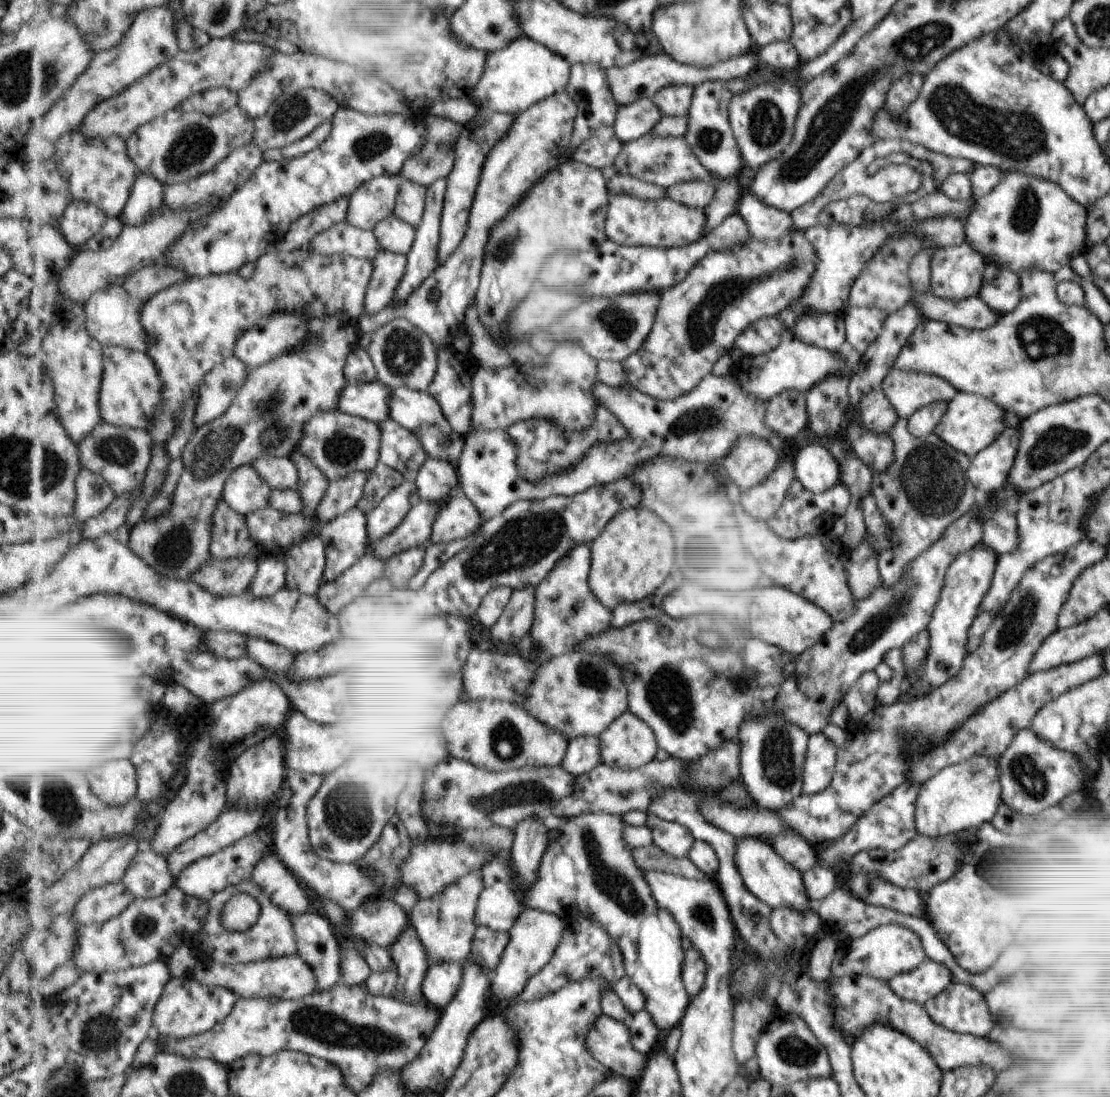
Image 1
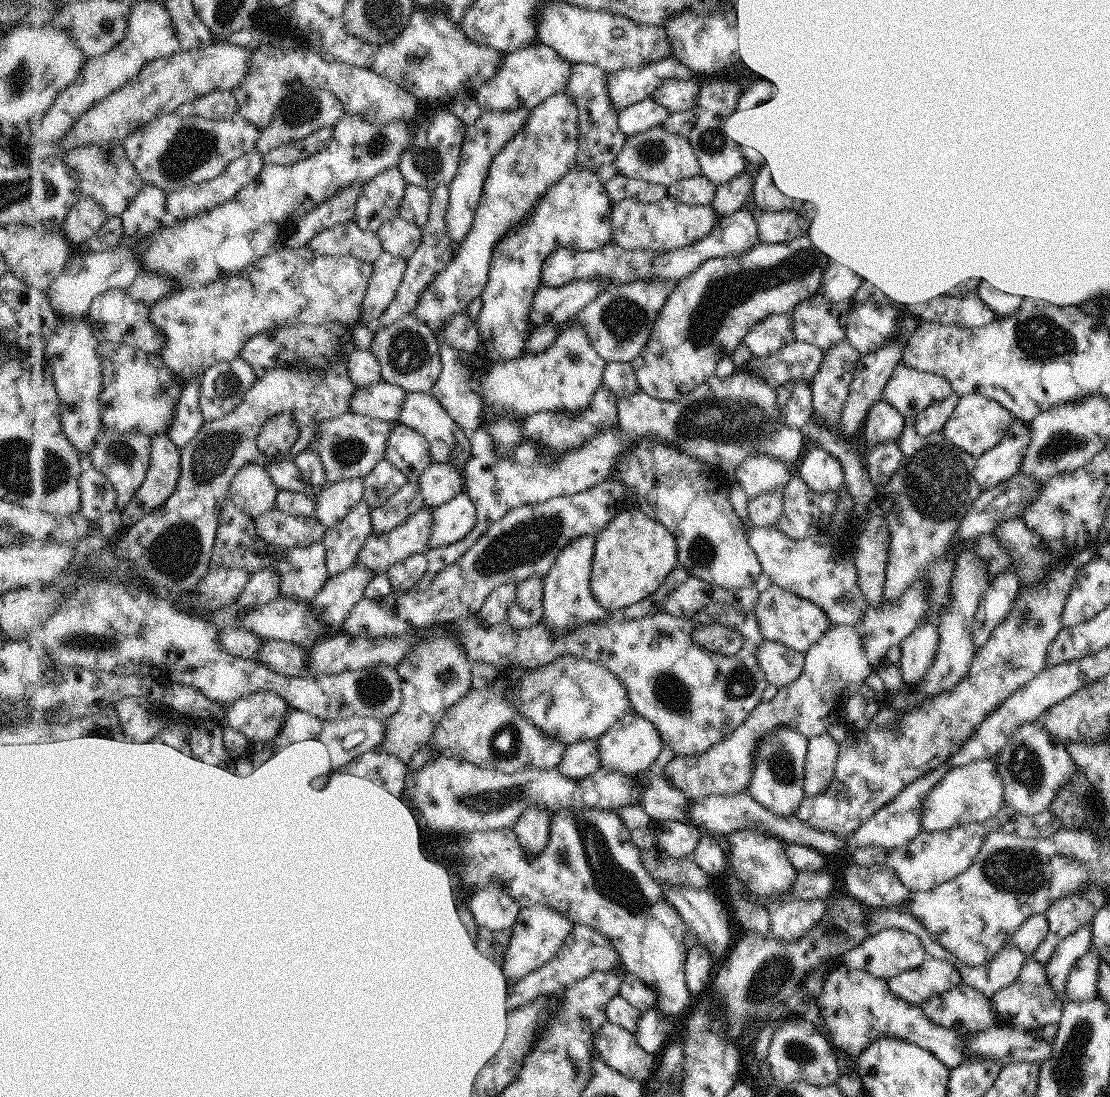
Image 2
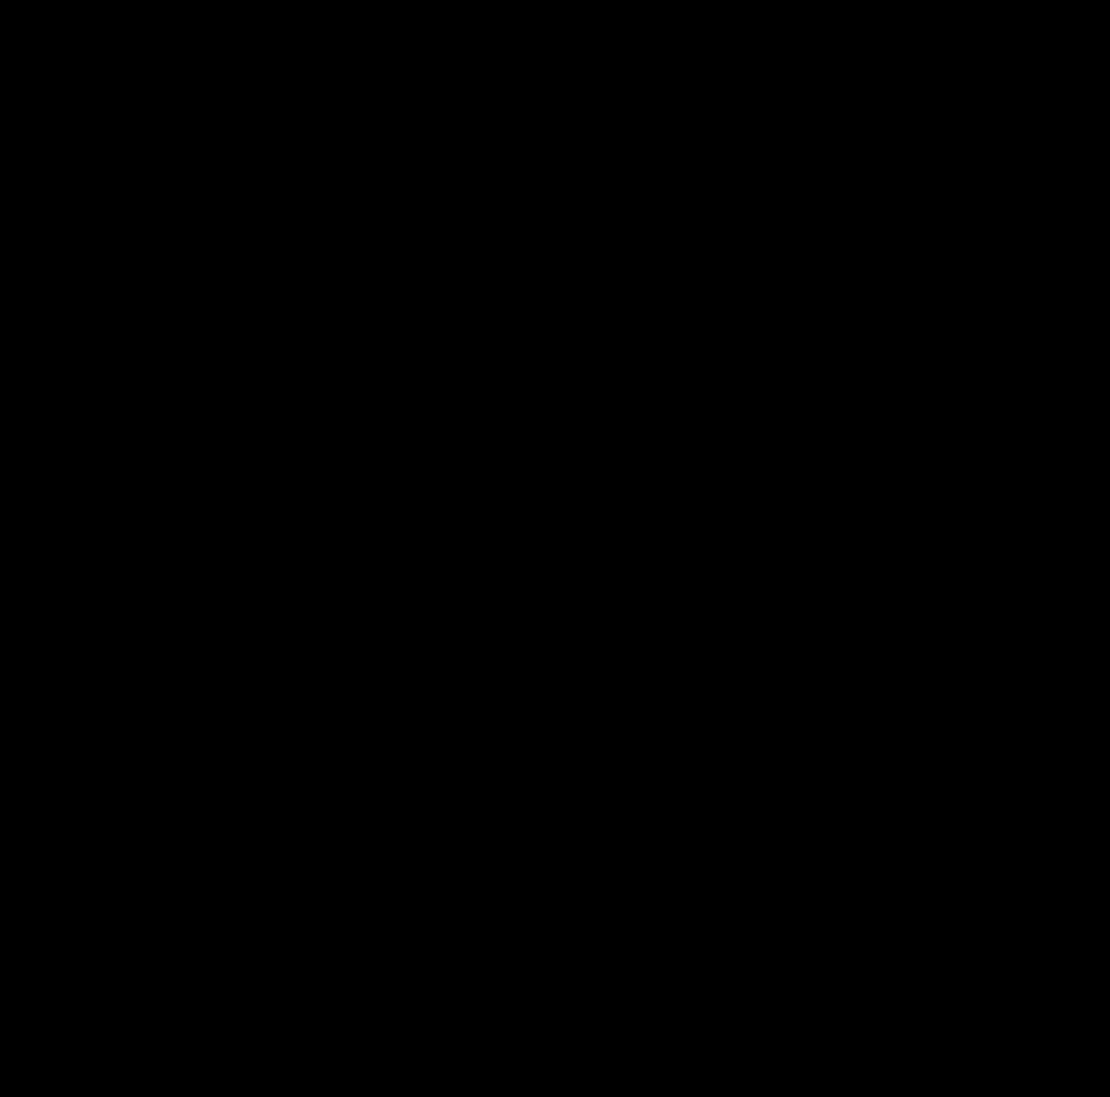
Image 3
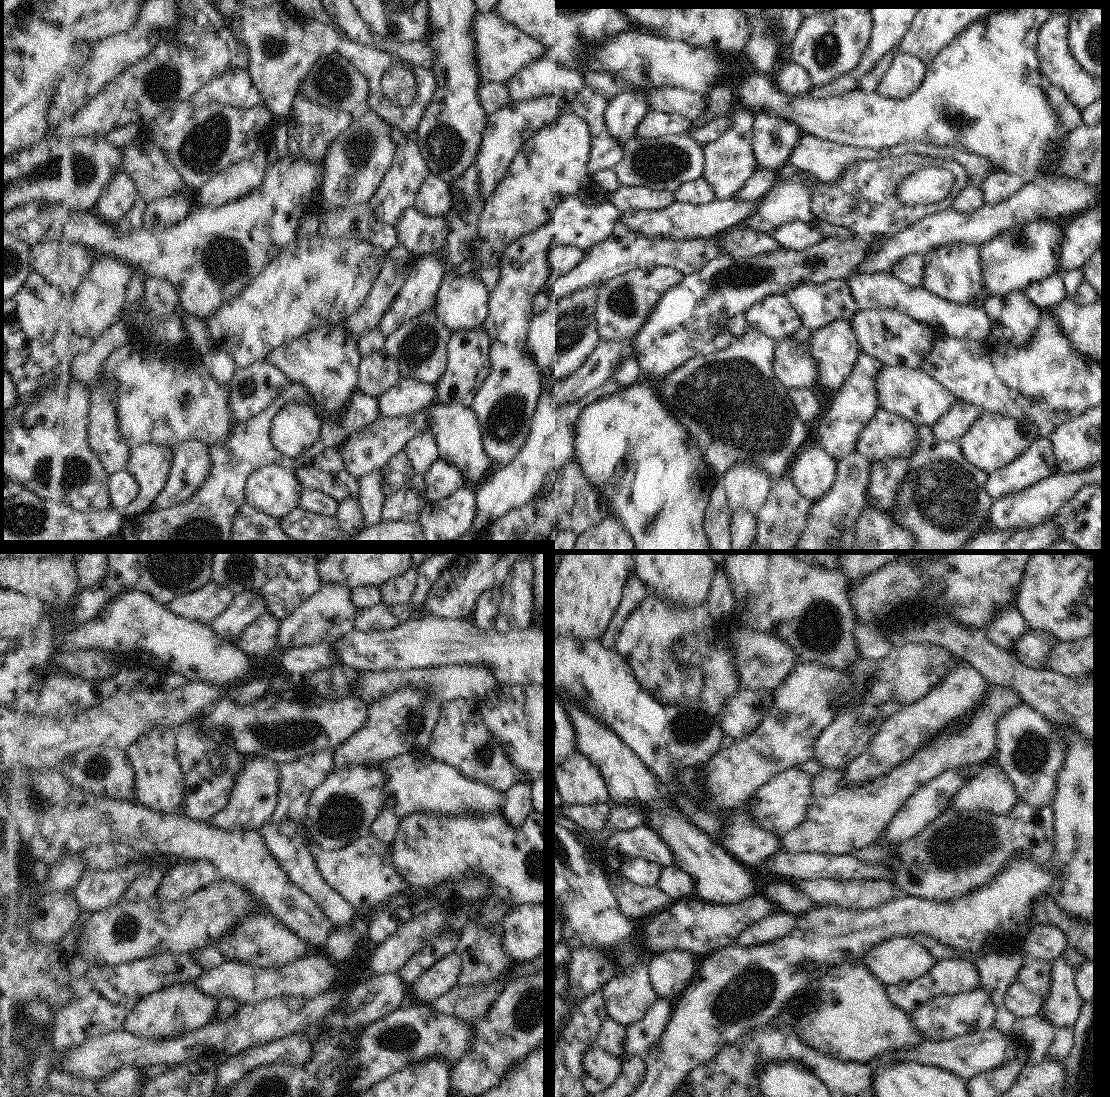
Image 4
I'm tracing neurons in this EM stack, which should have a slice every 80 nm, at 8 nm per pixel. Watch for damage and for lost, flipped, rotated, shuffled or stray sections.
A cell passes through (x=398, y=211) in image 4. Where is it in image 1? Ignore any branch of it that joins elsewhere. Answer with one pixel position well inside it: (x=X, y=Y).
(x=374, y=202)

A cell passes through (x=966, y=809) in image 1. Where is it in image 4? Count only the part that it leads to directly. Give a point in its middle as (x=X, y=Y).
(x=988, y=790)

